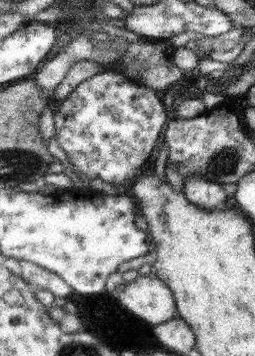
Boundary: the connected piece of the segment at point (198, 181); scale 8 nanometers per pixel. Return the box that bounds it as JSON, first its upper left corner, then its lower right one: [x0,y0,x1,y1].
[184,173,228,211]

